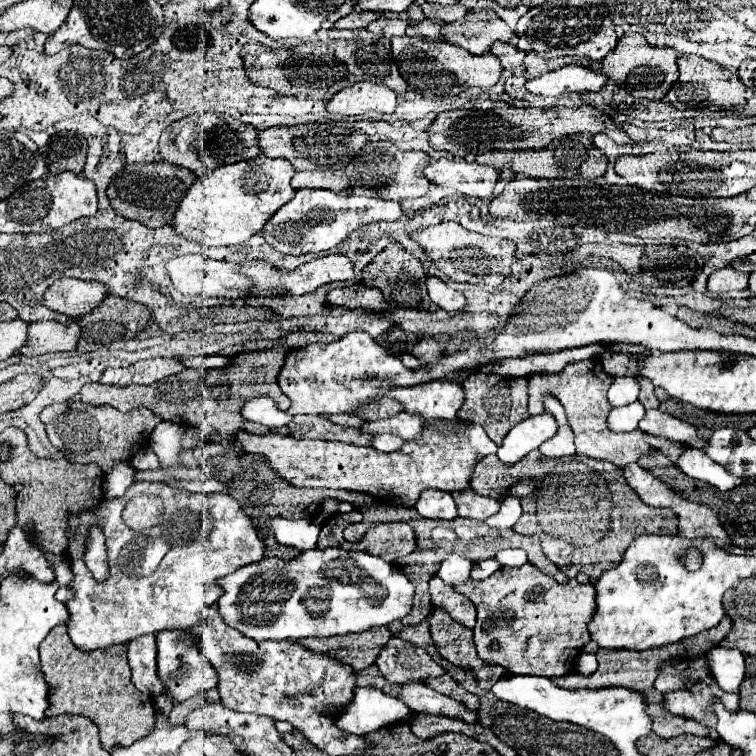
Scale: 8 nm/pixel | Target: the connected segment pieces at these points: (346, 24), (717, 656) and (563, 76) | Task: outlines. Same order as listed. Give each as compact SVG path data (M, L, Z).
M362 11L362 13L350 13L350 15L346 15L346 17L342 17L336 25L334 25L334 29L364 29L364 27L368 27L368 23L372 23L372 21L376 21L380 15L378 13L372 13L372 11Z
M714 647L708 651L708 667L722 691L738 693L744 679L744 657L738 649Z
M568 65L556 71L548 71L526 83L526 91L540 97L560 97L568 93L600 91L608 77L598 75L580 65Z

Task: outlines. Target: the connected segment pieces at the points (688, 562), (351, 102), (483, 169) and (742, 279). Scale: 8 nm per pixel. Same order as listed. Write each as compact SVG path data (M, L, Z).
M688 549L688 551L684 553L684 557L682 557L682 563L686 565L688 571L696 571L696 569L700 567L700 563L702 563L700 551L698 551L698 549Z
M356 83L328 101L328 111L342 117L356 117L368 111L394 113L396 93L376 83Z
M438 159L430 161L422 175L436 185L452 187L462 195L490 199L492 187L496 185L500 173L494 167L468 163L466 159Z
M724 267L720 271L714 271L708 279L708 291L712 291L712 293L746 289L746 287L748 287L748 273L740 273L732 267Z

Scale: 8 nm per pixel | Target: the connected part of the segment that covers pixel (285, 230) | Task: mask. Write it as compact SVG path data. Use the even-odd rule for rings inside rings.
M300 189L284 209L278 209L276 217L270 217L264 225L262 235L280 253L286 255L306 255L322 253L336 247L352 231L378 221L396 221L402 215L400 203L370 199L360 195L340 195L328 189Z

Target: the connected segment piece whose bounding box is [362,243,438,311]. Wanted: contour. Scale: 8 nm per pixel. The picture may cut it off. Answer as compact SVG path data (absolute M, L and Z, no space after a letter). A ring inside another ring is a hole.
M390 243L382 253L374 257L372 263L368 263L362 271L362 285L364 287L376 287L382 291L384 301L390 307L406 307L406 309L420 309L420 311L436 311L438 305L430 301L428 291L426 291L426 275L422 269L422 263L398 243Z

